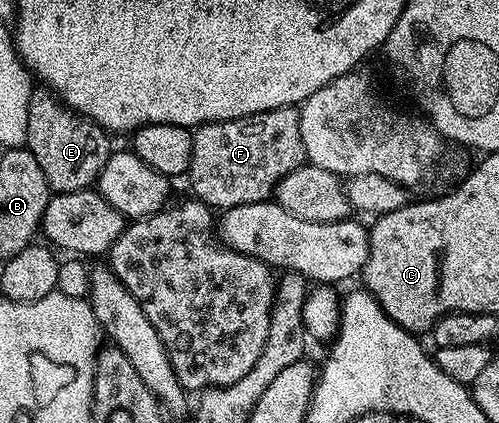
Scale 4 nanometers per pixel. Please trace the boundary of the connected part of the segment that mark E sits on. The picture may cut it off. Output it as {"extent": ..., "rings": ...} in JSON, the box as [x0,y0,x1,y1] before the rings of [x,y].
{"extent":[26,90,112,193],"rings":[[[35,90],[29,102],[29,134],[26,148],[37,158],[52,193],[80,192],[98,181],[105,162],[111,157],[112,137],[100,124],[67,107],[54,92]]]}

